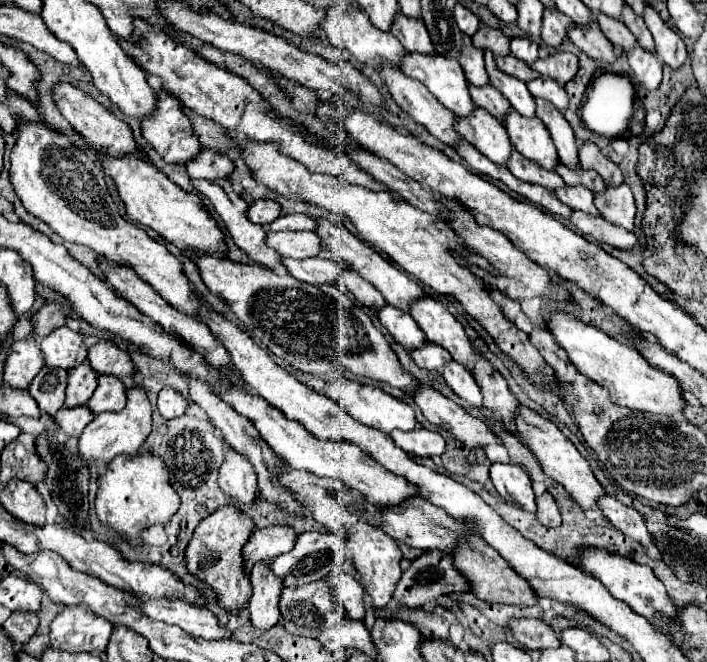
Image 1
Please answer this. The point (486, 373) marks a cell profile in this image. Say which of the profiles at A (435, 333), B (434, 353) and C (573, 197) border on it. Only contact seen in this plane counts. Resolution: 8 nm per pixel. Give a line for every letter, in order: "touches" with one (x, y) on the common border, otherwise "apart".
A: touches (475, 362)
B: apart
C: apart

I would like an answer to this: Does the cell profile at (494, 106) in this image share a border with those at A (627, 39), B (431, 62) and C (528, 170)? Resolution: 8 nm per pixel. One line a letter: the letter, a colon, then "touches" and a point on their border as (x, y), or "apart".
A: apart
B: touches (470, 95)
C: apart

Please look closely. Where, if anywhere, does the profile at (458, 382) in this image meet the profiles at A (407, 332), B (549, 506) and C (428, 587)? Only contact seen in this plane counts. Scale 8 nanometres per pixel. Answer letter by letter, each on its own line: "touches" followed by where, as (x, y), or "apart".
A: apart
B: apart
C: apart

